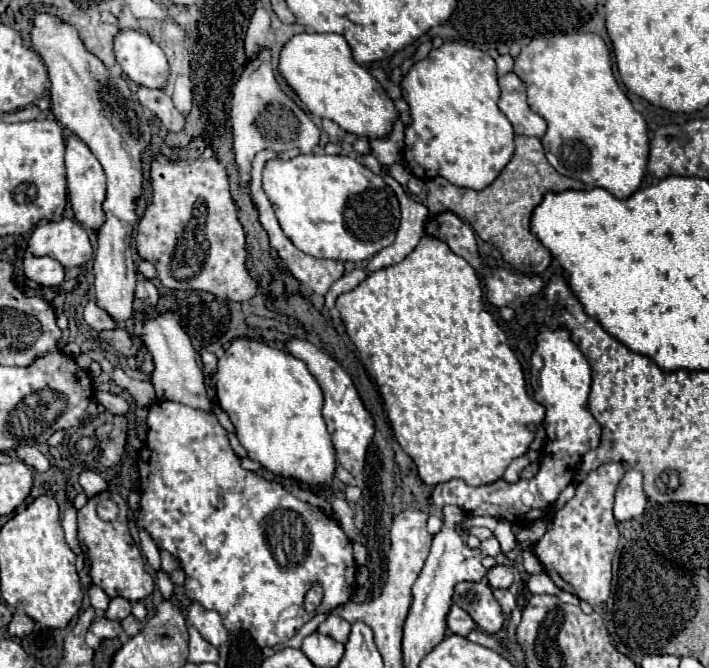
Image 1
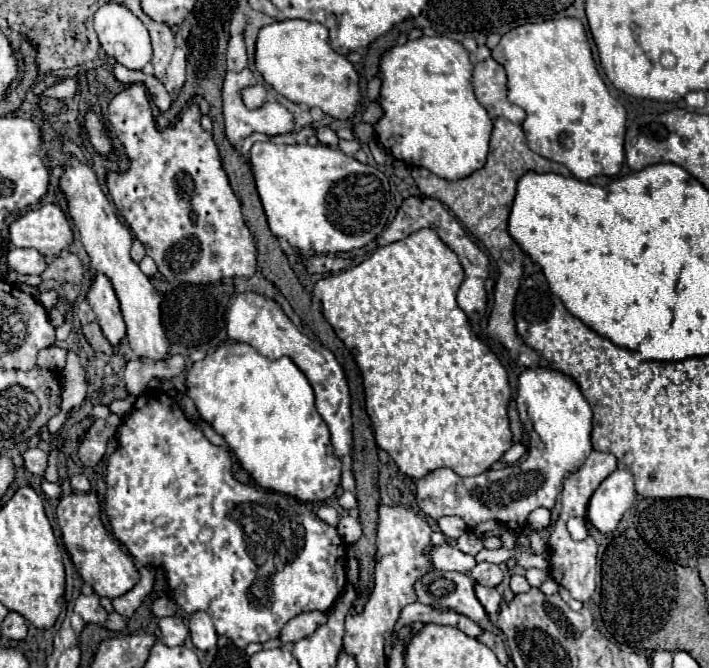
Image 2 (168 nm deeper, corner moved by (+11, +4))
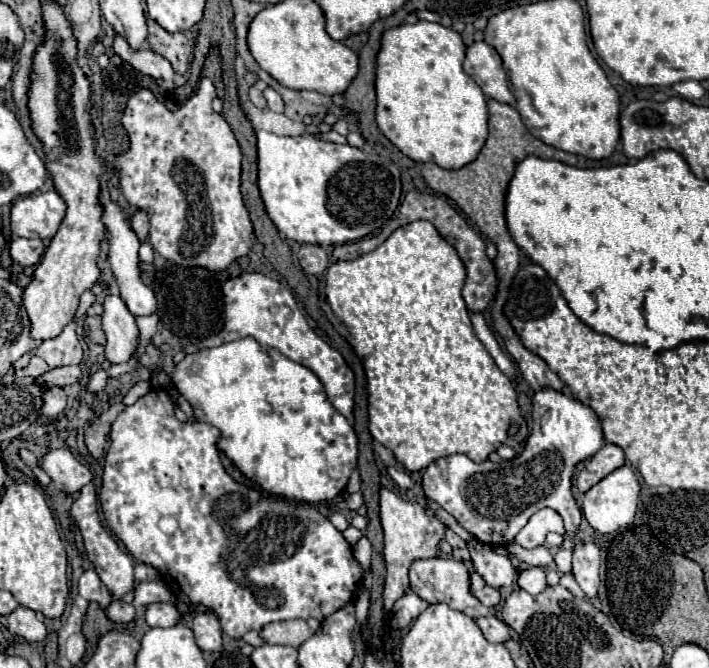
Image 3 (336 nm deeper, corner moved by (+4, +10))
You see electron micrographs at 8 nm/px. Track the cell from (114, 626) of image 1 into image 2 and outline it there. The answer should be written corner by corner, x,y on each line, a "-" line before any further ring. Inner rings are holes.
80,594
74,604
74,612
78,612
84,622
94,622
100,626
104,626
106,616
108,616
108,612
100,606
100,600
96,594
90,594
90,596

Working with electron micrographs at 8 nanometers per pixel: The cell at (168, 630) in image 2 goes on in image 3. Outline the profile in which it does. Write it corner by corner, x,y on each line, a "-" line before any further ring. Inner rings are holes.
165,602
165,604
149,604
145,608
145,620
147,620
149,626
167,628
167,626
179,624
181,622
181,614
175,608
175,604
171,604
171,602

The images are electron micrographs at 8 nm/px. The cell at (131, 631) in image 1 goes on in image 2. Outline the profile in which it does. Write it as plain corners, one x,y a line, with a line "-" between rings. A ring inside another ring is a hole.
112,612
112,614
108,614
108,620
106,620
106,624
104,624
108,630
114,630
114,632
122,632
124,628
126,628
126,618
124,616
120,616
120,614
116,614
116,612

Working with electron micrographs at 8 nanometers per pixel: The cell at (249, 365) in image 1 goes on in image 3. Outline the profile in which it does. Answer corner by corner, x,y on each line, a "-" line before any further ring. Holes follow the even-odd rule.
243,338
189,354
175,366
173,384
191,402
199,422
213,422
213,426
221,430
219,448
263,490
313,504
333,500
345,490
349,476
357,466
357,436
345,416
327,400
319,378
303,364
293,362
279,352
263,350
255,338

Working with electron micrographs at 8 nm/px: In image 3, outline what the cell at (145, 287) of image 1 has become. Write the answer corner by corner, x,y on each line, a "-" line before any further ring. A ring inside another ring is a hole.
141,210
135,212
131,216
131,226
133,226
133,230
135,230
135,234
139,236
141,242
145,242
149,238
149,218
147,218
145,212
141,212

